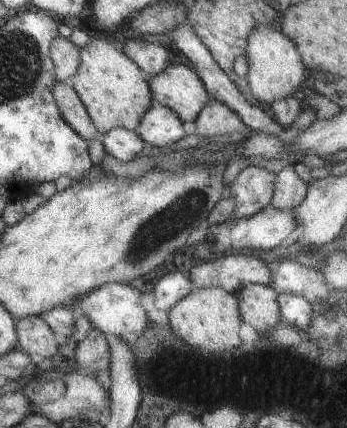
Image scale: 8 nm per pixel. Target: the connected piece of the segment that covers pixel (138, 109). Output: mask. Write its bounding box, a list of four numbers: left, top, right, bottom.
[68,38,152,138]

